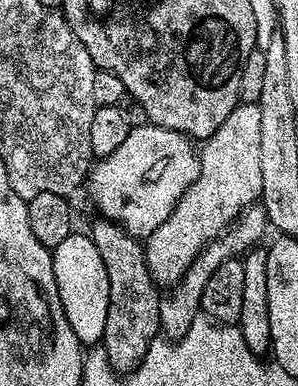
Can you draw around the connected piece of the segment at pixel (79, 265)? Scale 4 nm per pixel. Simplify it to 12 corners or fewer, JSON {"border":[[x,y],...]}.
{"border":[[70,233],[53,278],[82,346],[107,327],[109,280],[92,236]]}

